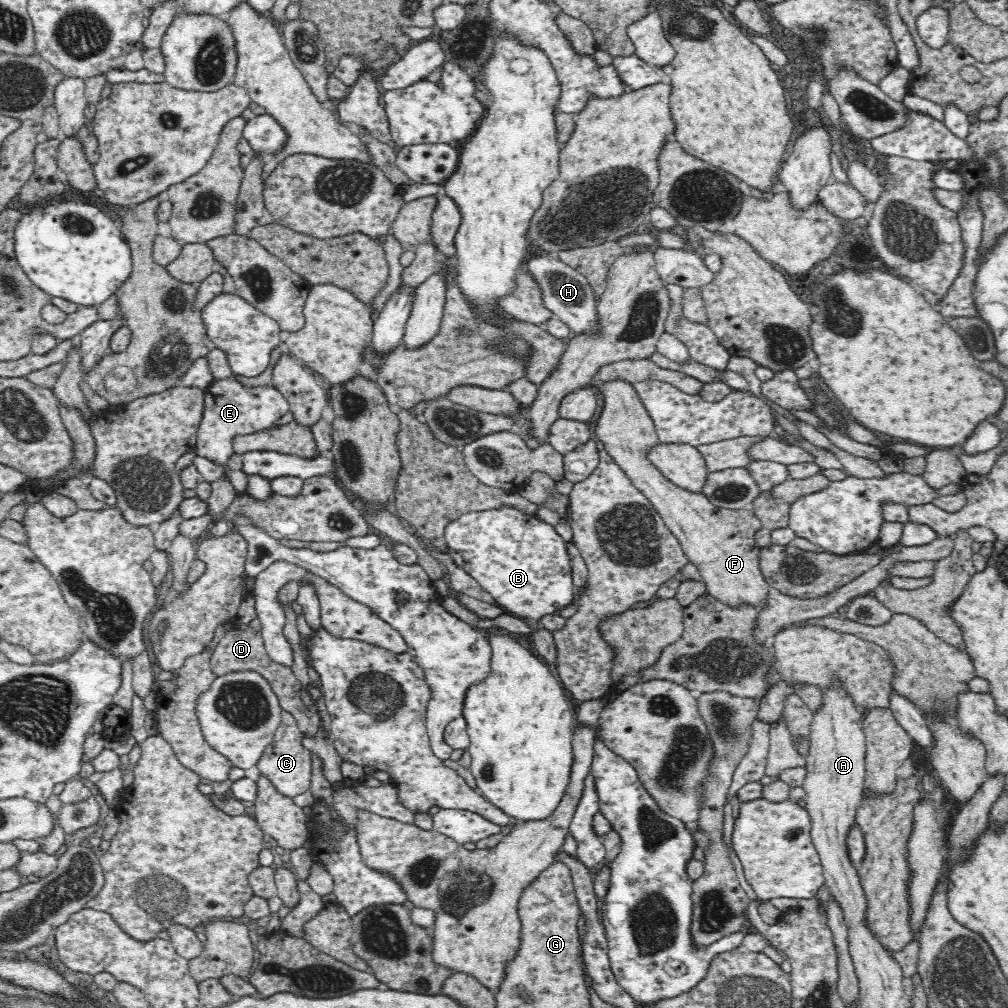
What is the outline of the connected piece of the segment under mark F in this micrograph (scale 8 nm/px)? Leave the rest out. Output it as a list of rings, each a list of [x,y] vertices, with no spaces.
[[[616,378],[596,388],[602,394],[604,406],[596,422],[595,435],[633,485],[654,505],[664,524],[678,539],[689,563],[700,572],[707,592],[728,606],[751,604],[756,611],[762,609],[764,598],[768,598],[772,588],[760,569],[761,548],[754,539],[763,527],[762,521],[750,507],[736,510],[718,507],[702,493],[680,488],[662,476],[646,457],[646,452],[661,440],[633,383]]]

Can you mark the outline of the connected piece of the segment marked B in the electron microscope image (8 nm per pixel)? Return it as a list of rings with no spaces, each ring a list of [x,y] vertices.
[[[510,506],[466,512],[446,525],[444,537],[448,546],[446,553],[456,566],[466,570],[466,573],[490,593],[498,604],[508,609],[508,614],[512,616],[523,621],[538,621],[547,614],[557,614],[575,601],[577,594],[572,582],[567,544],[556,533],[554,527],[540,521],[537,516],[522,513]]]

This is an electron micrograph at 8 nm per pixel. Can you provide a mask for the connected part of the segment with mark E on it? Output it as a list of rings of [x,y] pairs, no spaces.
[[[234,374],[222,380],[214,380],[204,395],[203,418],[197,430],[197,441],[193,451],[226,470],[229,458],[235,453],[232,444],[234,434],[252,434],[270,428],[288,411],[288,401],[274,386],[248,388],[236,381]]]

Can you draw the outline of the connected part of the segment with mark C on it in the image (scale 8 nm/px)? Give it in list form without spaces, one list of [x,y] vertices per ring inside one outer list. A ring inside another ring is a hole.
[[[283,710],[281,723],[273,734],[272,742],[264,749],[260,760],[255,764],[260,776],[268,778],[278,793],[290,798],[304,794],[311,786],[310,751],[302,745],[302,737],[303,734],[296,719]]]

